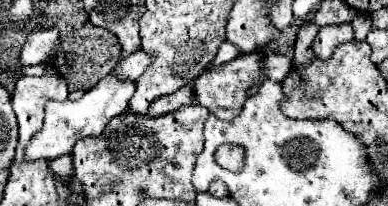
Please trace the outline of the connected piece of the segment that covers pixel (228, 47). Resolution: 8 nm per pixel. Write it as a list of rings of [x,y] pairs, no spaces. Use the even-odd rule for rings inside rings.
[[[225,40],[219,47],[218,53],[211,64],[207,65],[205,70],[208,70],[209,68],[212,68],[213,65],[218,66],[225,62],[228,62],[235,57],[237,57],[239,54],[238,48],[232,44],[231,42]]]

